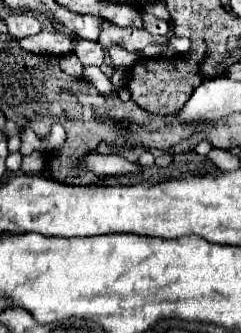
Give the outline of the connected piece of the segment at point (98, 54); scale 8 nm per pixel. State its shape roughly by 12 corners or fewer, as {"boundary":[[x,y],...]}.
{"boundary":[[74,37],[80,45],[76,57],[82,65],[100,67],[104,49],[98,43]]}

